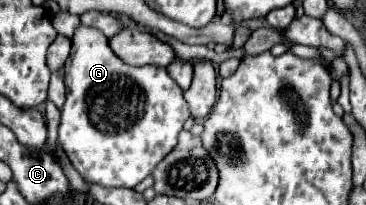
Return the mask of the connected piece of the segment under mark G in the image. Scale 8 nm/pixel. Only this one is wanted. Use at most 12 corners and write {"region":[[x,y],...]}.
{"region":[[80,25],[58,141],[96,185],[136,187],[190,117],[164,67]]}

